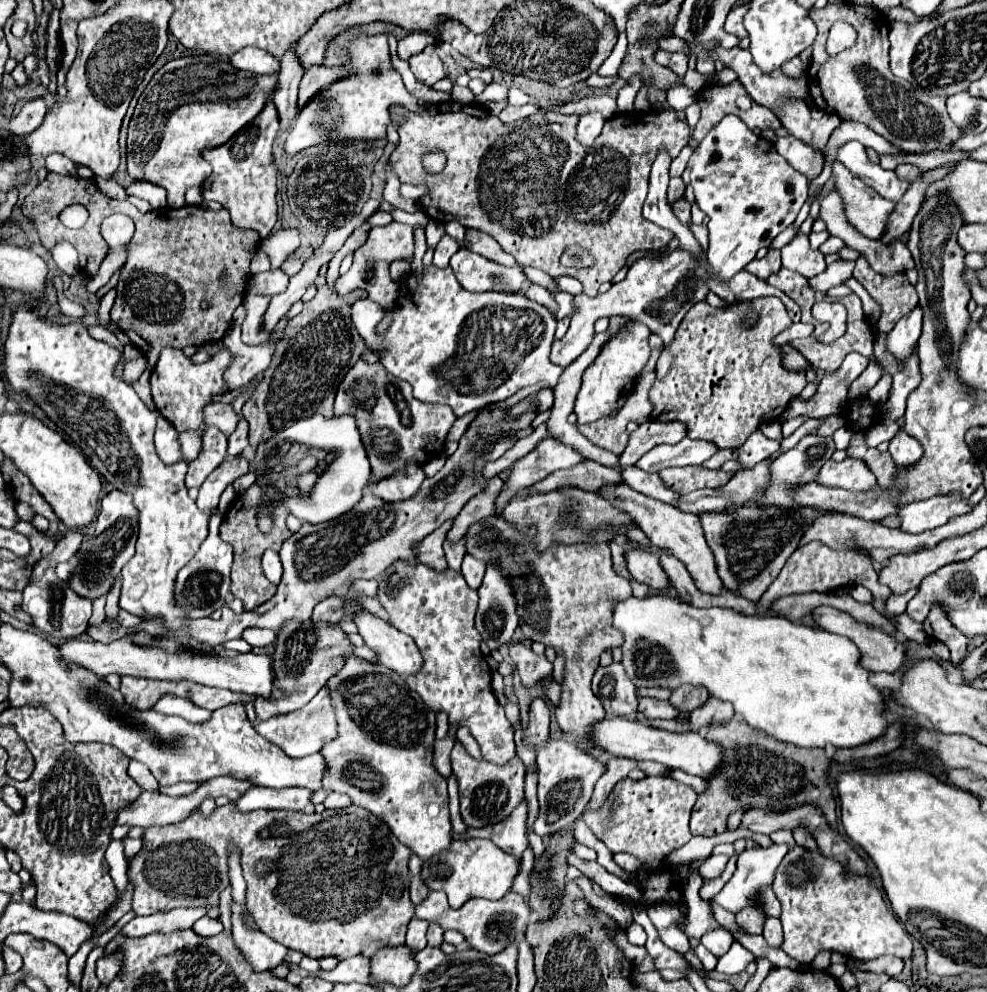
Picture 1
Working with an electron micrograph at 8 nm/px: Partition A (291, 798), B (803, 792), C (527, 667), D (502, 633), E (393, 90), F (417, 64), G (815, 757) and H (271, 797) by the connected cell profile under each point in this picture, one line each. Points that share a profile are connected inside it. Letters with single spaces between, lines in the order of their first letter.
A H
B G
C
D
E
F

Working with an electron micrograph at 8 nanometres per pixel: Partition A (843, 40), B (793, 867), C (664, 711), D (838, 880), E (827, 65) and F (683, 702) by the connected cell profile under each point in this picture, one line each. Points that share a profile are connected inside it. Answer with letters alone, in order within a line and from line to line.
A
B D
C
E
F

